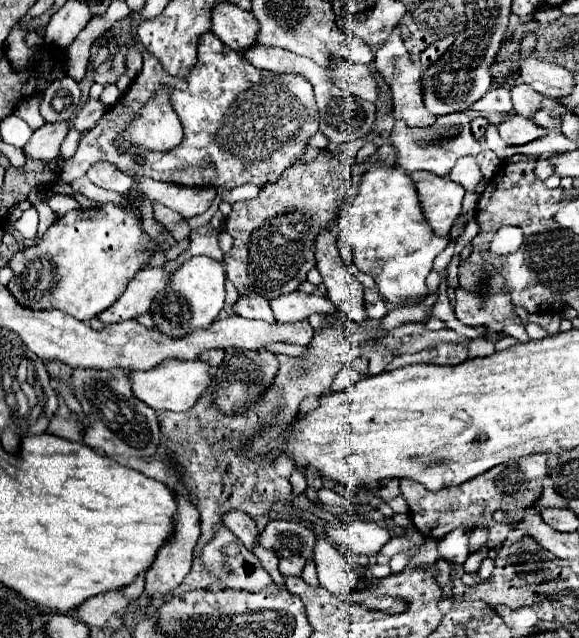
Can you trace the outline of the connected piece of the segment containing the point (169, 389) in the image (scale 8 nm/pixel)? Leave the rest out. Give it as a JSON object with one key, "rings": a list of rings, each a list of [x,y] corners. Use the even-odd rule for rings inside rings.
{"rings":[[[198,359],[196,361],[168,361],[150,371],[130,371],[128,379],[132,385],[134,397],[146,403],[148,407],[156,411],[164,411],[164,409],[188,411],[212,381],[212,375],[208,373],[208,369],[210,367]]]}

